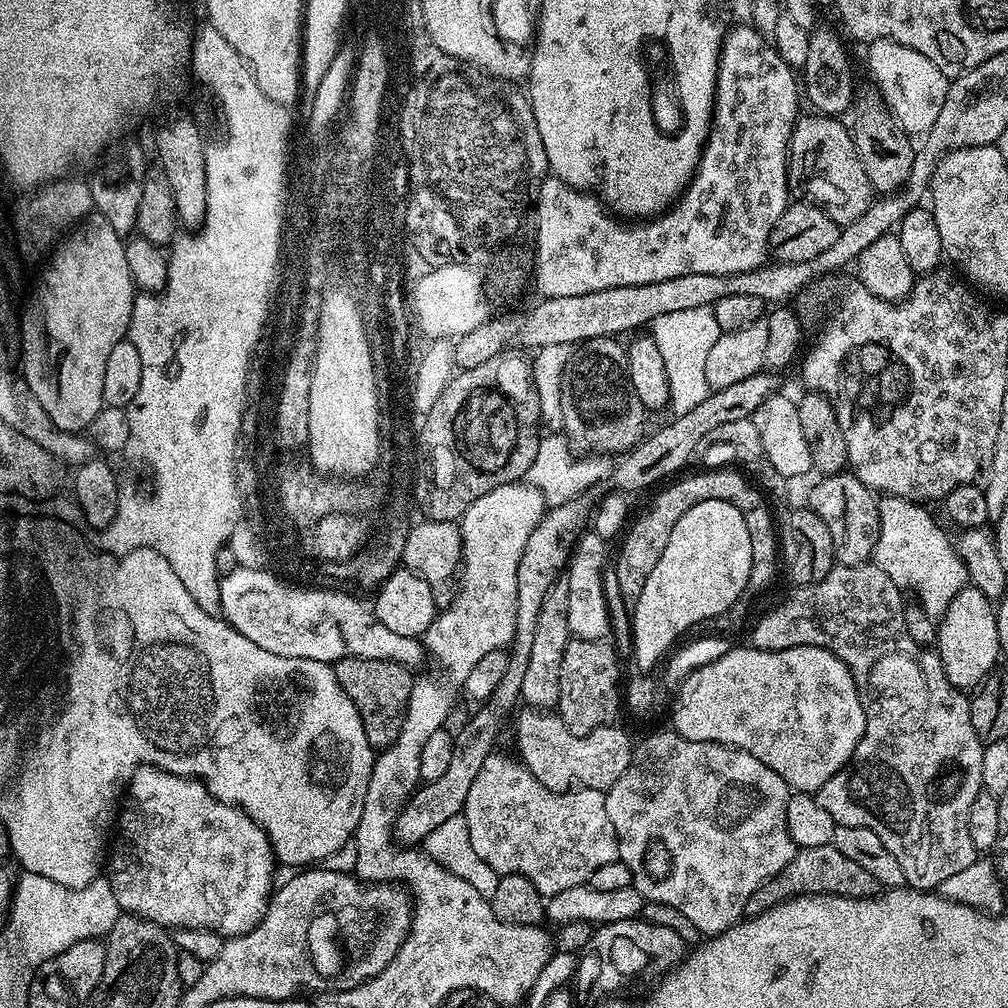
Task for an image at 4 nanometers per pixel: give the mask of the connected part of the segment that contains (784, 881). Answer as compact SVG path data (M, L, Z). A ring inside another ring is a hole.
M830 843L799 849L796 856L782 866L777 876L771 876L762 886L758 886L758 890L754 890L754 894L750 894L750 902L746 902L744 910L748 916L757 916L784 900L793 900L795 896L845 896L865 900L880 891L879 882L864 867L846 858Z

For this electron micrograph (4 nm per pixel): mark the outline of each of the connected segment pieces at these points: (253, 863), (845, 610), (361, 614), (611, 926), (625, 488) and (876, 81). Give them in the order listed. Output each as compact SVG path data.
M151 766L145 767L139 773L138 778L133 779L130 785L130 796L132 792L132 805L128 809L123 809L122 823L119 825L120 832L124 837L120 840L120 849L116 852L116 861L112 864L112 880L110 887L112 893L118 898L121 909L125 913L141 916L155 924L161 924L163 928L169 930L179 930L182 928L205 928L211 932L216 932L219 936L231 938L241 936L263 922L268 915L268 906L272 899L274 883L272 884L272 875L278 869L276 853L272 850L272 843L264 828L257 820L251 820L241 808L235 804L224 804L217 800L215 794L210 792L202 780L193 780L191 776L179 776L163 772L160 768Z
M871 562L858 566L836 564L830 570L830 574L826 574L826 578L813 584L793 587L791 590L793 592L781 604L774 605L765 616L757 618L756 625L752 628L751 647L777 652L783 648L793 648L799 644L805 644L830 650L838 658L842 658L842 662L846 662L850 674L856 677L862 689L864 713L866 714L866 730L854 750L851 762L838 774L834 774L834 778L830 778L830 782L826 782L826 786L822 786L814 794L818 806L822 806L822 810L826 810L826 814L830 814L830 818L834 818L836 824L866 826L866 830L874 830L874 834L878 834L878 838L882 838L886 850L890 850L890 854L894 854L894 858L898 858L898 863L902 865L904 883L907 887L921 890L939 889L940 884L946 882L946 878L950 878L950 874L959 874L961 870L966 870L966 866L970 866L978 859L974 842L970 842L968 819L970 818L970 806L974 803L974 798L978 798L978 794L984 786L982 782L984 744L978 738L978 734L974 734L974 722L970 722L972 706L969 697L961 689L953 686L950 678L946 678L946 670L942 666L939 655L931 647L914 642L914 638L910 638L910 634L906 634L906 622L904 621L906 600L905 597L900 597L903 596L901 588L892 581L890 574L886 574L886 570L882 570Z
M236 568L233 572L223 573L220 583L219 611L223 619L234 626L250 642L270 650L270 654L282 654L282 658L310 658L314 662L335 665L342 658L370 658L371 660L389 660L409 670L416 670L426 660L426 649L415 636L394 634L376 617L375 607L348 592L335 592L332 588L303 588L300 584L291 584L264 568Z
M641 918L610 922L599 925L593 931L588 947L584 949L576 965L574 996L581 1005L596 1004L615 997L627 980L635 976L659 978L675 969L686 955L686 943L668 926Z
M762 370L750 378L742 378L742 382L726 386L723 390L709 391L707 398L698 402L694 410L686 410L686 414L681 416L673 415L672 421L665 428L660 428L657 432L649 431L631 452L621 455L610 473L611 487L625 494L633 494L632 492L640 492L651 484L659 485L683 473L687 469L684 467L691 462L692 455L703 445L710 430L718 430L718 426L726 426L726 422L750 420L758 406L766 402L766 398L777 395L779 388L776 387L779 386L780 379L777 373Z
M873 40L867 48L871 83L880 91L892 117L905 132L926 134L938 119L942 102L946 102L950 77L942 74L942 70L938 70L930 58L918 54L918 50L910 50L910 46L902 46L893 40Z

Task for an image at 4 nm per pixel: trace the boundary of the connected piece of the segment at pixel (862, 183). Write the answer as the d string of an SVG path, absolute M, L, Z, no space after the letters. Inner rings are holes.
M811 114L812 116L804 116L801 115L799 119L797 119L796 125L792 128L792 137L790 138L790 142L788 143L788 182L789 185L794 186L795 191L796 188L801 192L803 199L807 201L809 204L816 204L822 211L825 212L830 219L835 222L835 224L839 224L841 226L845 224L849 224L850 222L854 222L854 218L858 218L861 214L866 214L866 210L868 207L872 205L872 201L874 199L874 193L872 191L872 183L870 182L870 178L866 178L866 170L862 170L862 162L858 158L858 150L856 149L856 143L852 141L852 134L847 123L843 124L843 119L834 117L834 116L826 116L823 114Z

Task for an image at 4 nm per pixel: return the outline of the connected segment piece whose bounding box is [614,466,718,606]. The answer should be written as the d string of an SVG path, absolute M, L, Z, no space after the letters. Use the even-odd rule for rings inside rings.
M714 466L714 474L701 470L701 472L694 473L693 476L688 475L681 475L664 486L669 486L669 488L661 487L659 489L661 492L653 498L652 505L637 520L635 517L627 525L626 531L619 541L619 544L621 543L620 553L617 556L615 553L614 556L616 588L628 606L635 606L638 602L638 594L642 594L642 586L646 586L646 578L650 578L650 570L654 570L654 562L658 562L658 558L662 558L662 550L666 550L668 531L674 526L674 522L678 522L678 518L682 518L682 514L686 514L686 510L690 510L690 506L698 506L698 502L703 500L716 500L718 466Z

